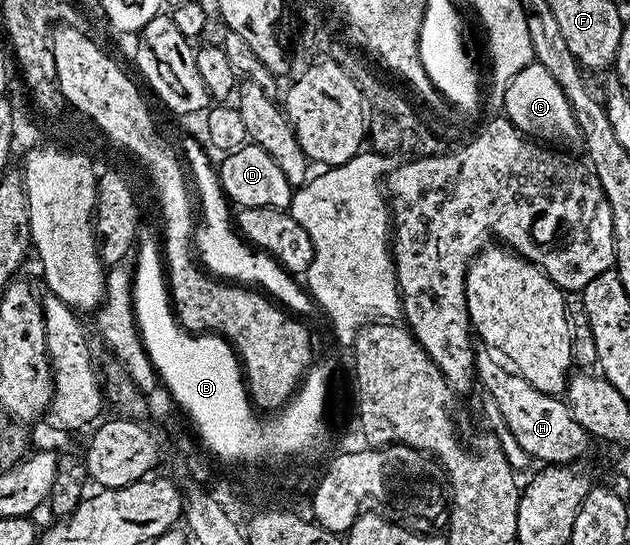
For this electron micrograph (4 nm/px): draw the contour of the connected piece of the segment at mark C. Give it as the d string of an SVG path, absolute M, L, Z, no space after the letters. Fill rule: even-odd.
M534 61L525 65L525 69L518 71L502 91L502 114L524 135L536 141L546 141L551 145L571 143L574 139L576 142L580 138L581 132L573 115L573 109L565 93L561 93L561 85L557 85L557 81L549 77L545 65Z

